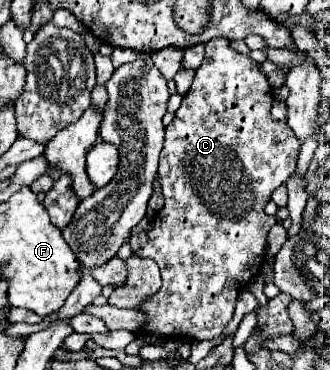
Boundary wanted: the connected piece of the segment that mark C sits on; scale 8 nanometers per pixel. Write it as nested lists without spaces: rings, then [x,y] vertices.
[[[212,38],[206,44],[206,58],[194,76],[190,92],[184,96],[182,106],[176,112],[176,120],[170,126],[166,126],[166,140],[164,140],[164,148],[160,154],[160,168],[158,168],[158,178],[160,178],[162,194],[164,194],[166,202],[164,202],[164,208],[156,214],[154,226],[148,232],[146,246],[136,252],[138,256],[154,258],[154,262],[160,266],[160,272],[162,272],[162,288],[142,306],[142,312],[148,316],[148,322],[144,324],[142,332],[156,332],[166,338],[184,338],[184,336],[196,338],[196,340],[218,338],[222,334],[224,326],[232,320],[238,292],[260,274],[260,268],[266,258],[266,236],[268,236],[268,230],[276,224],[276,218],[268,216],[264,212],[264,206],[268,204],[276,186],[282,186],[294,174],[296,160],[300,154],[300,140],[296,140],[296,136],[292,134],[286,120],[272,118],[270,108],[272,108],[272,90],[266,80],[266,74],[262,72],[262,64],[252,60],[250,56],[244,56],[244,54],[232,50],[228,38]]]

